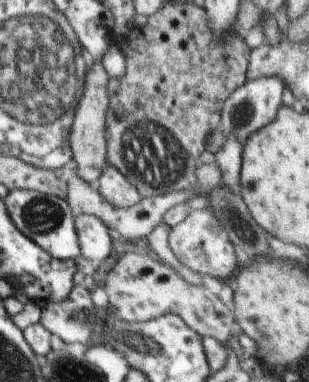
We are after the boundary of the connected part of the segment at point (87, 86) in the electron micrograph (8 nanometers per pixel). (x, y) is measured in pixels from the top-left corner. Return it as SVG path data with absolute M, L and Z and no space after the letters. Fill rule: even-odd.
M95 61L95 65L92 67L90 63L89 67L91 69L87 69L85 74L83 94L73 116L70 140L77 175L83 178L90 186L97 187L99 178L103 173L102 167L107 163L105 116L109 107L107 84L110 78L106 74L102 62Z

